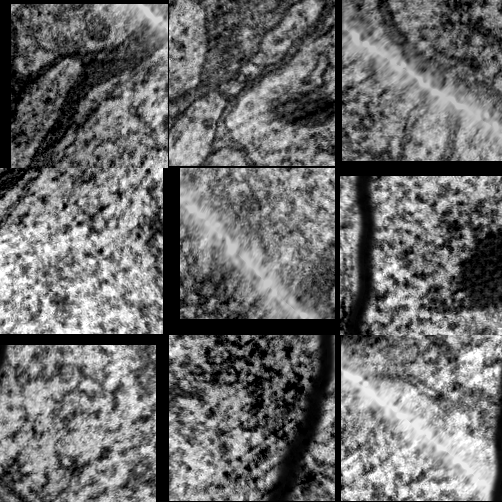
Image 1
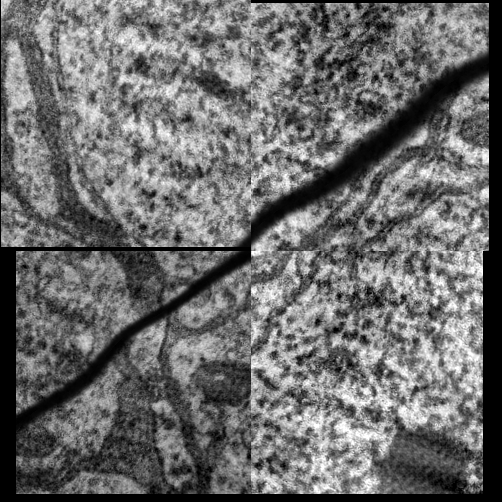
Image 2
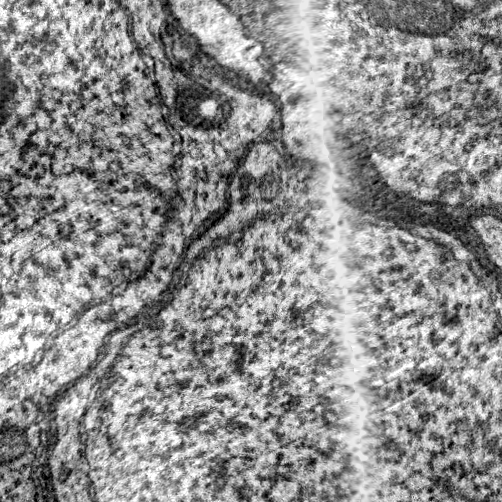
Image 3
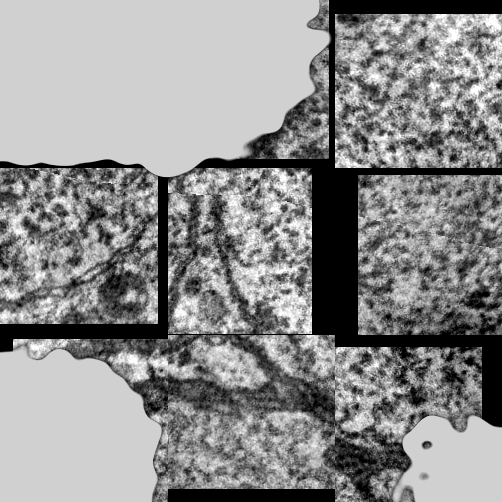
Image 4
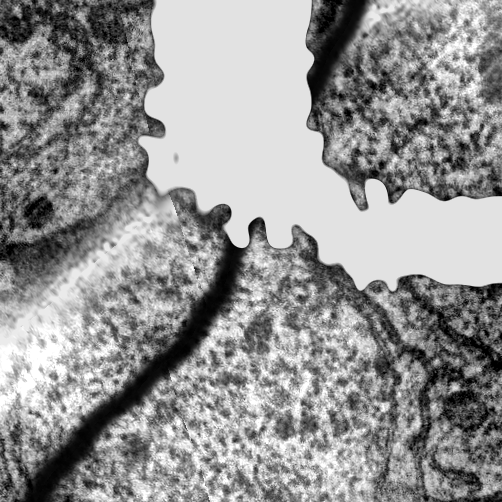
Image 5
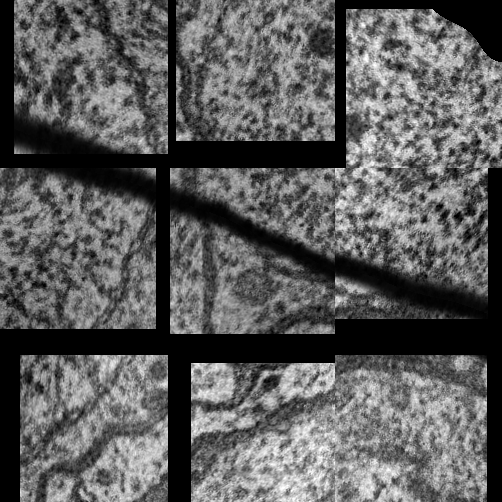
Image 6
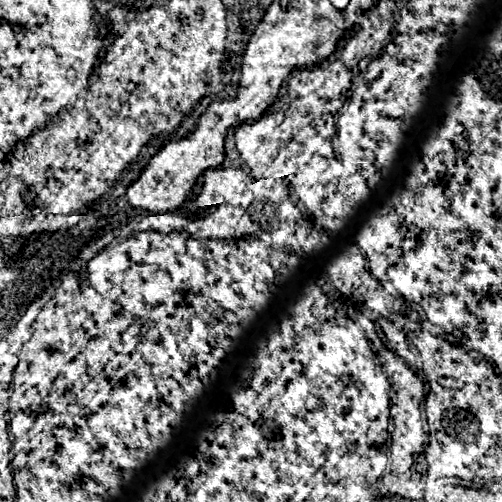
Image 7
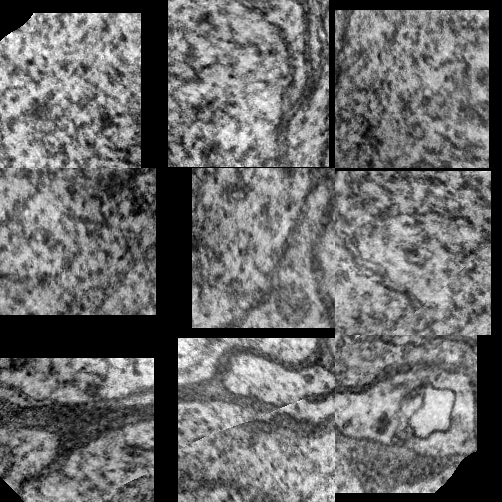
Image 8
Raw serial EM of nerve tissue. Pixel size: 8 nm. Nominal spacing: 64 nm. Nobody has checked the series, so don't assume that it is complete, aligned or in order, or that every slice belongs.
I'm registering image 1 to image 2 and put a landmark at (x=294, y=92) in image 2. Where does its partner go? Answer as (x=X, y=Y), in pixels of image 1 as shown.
(x=259, y=424)

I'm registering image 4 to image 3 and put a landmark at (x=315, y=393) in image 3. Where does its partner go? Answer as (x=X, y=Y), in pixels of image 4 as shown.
(x=436, y=223)

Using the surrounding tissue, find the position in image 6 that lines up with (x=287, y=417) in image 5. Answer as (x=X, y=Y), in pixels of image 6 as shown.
(x=312, y=47)

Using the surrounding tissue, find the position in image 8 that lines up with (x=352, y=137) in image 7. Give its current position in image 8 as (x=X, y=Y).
(x=414, y=281)

